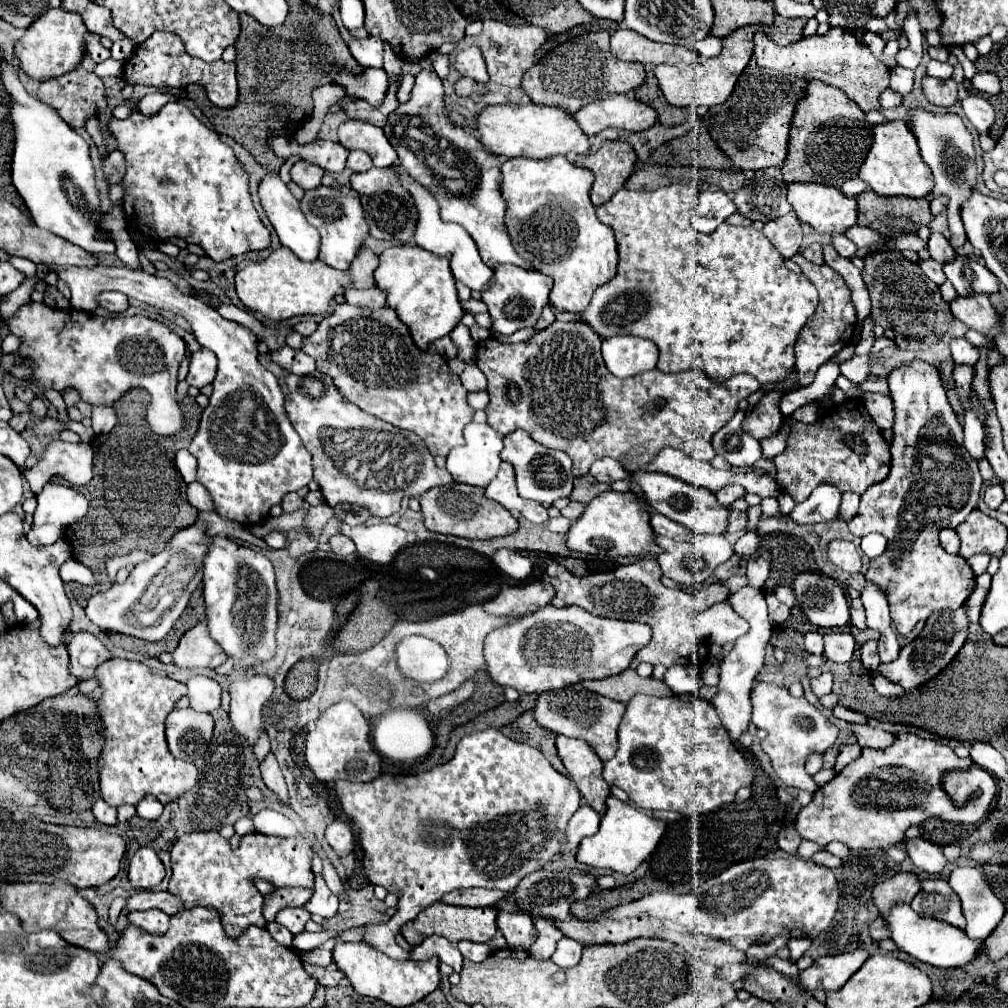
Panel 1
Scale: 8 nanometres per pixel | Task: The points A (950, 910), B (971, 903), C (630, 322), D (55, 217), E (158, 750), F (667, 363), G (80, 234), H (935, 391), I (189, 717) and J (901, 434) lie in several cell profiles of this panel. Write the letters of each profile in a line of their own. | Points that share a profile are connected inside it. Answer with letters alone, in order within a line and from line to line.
A
B
C F
D G
E
H J
I

